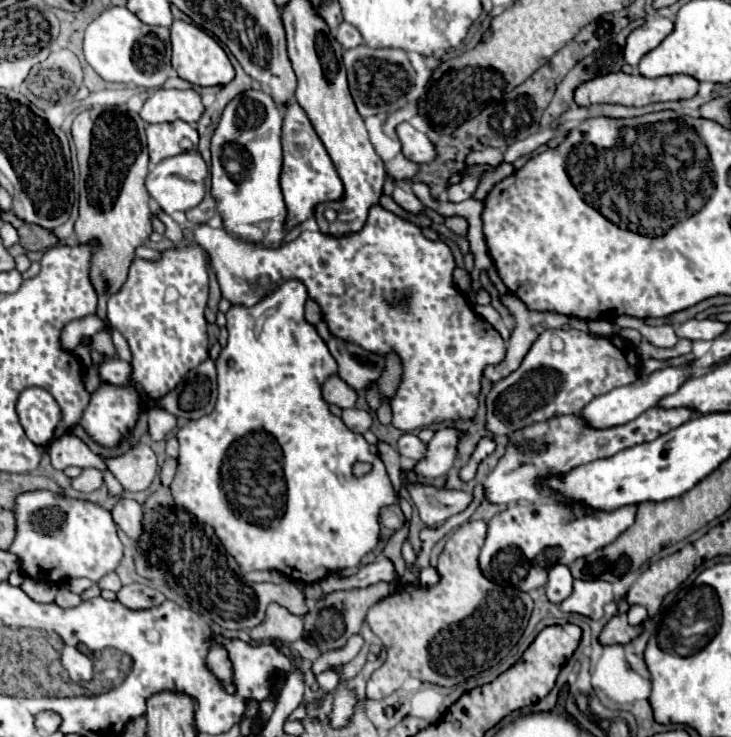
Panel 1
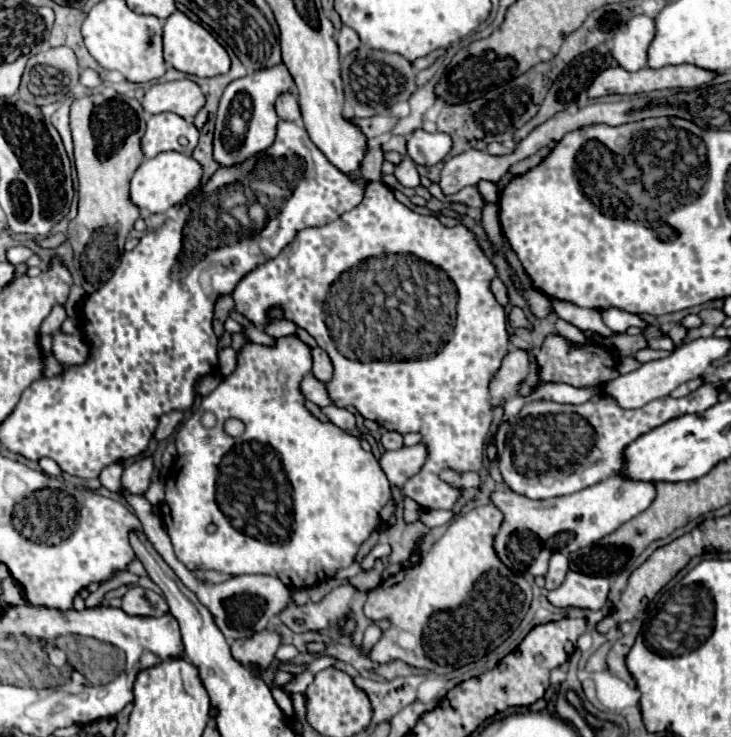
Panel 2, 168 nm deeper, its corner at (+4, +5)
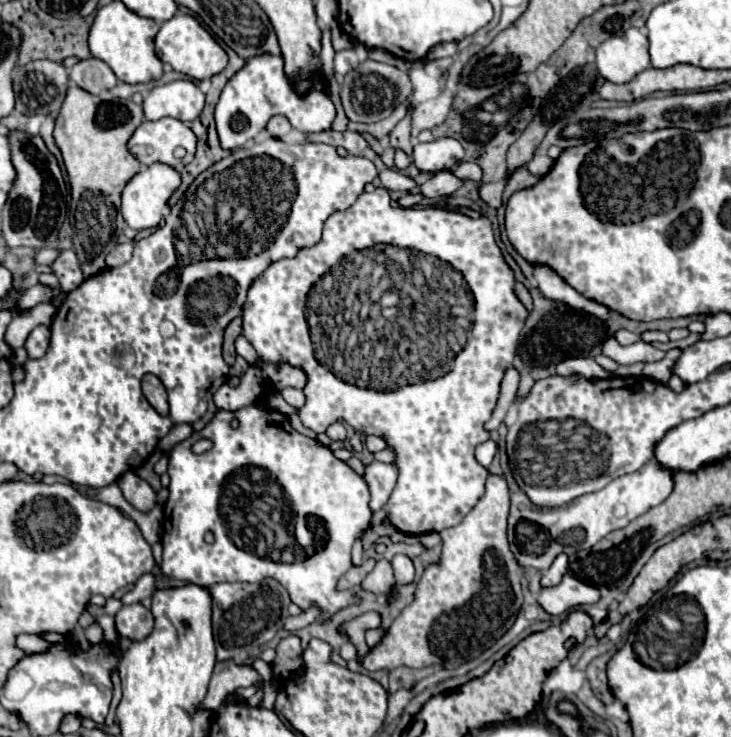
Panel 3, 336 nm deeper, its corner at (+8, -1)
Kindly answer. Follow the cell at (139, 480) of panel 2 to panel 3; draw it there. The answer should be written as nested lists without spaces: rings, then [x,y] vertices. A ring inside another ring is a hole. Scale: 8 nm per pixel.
[[[126,472],[118,482],[116,482],[124,494],[124,498],[142,512],[148,512],[154,502],[156,502],[156,492],[150,488],[150,484],[146,480],[142,480],[140,476],[136,476],[134,472]]]

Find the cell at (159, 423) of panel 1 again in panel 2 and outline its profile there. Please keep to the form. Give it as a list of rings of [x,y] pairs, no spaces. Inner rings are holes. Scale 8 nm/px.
[[[170,412],[170,414],[164,414],[158,422],[158,428],[156,428],[156,440],[166,440],[178,426],[180,422],[184,420],[184,414],[182,412]]]

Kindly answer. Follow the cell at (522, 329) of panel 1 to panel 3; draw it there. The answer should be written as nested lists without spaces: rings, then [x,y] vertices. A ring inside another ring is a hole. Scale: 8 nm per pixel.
[[[508,368],[506,374],[504,374],[504,380],[502,380],[502,386],[500,386],[498,404],[496,404],[496,408],[494,408],[492,416],[490,416],[490,420],[486,422],[486,428],[488,428],[490,432],[496,430],[496,428],[502,424],[502,420],[504,420],[504,416],[506,416],[510,404],[516,400],[518,382],[520,382],[520,372],[518,372],[516,368]]]

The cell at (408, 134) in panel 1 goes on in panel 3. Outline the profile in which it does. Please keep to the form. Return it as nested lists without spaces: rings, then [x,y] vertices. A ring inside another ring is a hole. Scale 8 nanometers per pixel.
[[[438,138],[432,142],[420,142],[414,146],[412,160],[420,172],[452,170],[464,158],[464,148],[454,138]]]

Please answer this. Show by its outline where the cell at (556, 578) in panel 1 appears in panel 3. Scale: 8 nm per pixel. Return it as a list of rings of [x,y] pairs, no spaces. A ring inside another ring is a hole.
[[[560,554],[560,556],[554,560],[554,564],[542,574],[542,586],[548,588],[548,586],[560,584],[562,576],[566,574],[566,568],[568,568],[568,558],[566,558],[566,554]]]

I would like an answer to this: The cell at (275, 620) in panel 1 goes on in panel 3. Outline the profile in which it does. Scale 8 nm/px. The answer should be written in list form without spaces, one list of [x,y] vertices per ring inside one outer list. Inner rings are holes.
[[[236,660],[216,662],[210,688],[202,706],[206,710],[216,710],[224,700],[224,696],[230,694],[234,688],[246,688],[246,686],[258,684],[260,680],[262,680],[260,674],[252,666],[242,666]]]

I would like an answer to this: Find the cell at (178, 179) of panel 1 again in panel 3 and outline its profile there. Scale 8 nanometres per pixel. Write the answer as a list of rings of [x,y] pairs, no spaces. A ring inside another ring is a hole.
[[[156,162],[148,168],[140,170],[138,174],[134,174],[122,190],[122,208],[120,208],[120,212],[126,220],[126,224],[134,230],[156,226],[162,220],[162,210],[164,210],[166,202],[170,200],[170,196],[174,194],[174,190],[180,184],[182,184],[182,178],[176,172],[176,168],[172,168],[168,164],[160,164],[160,162]]]

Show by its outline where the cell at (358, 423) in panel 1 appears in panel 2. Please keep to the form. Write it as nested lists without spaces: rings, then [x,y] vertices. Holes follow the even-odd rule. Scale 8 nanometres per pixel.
[[[330,405],[322,408],[322,412],[328,416],[328,420],[330,420],[334,426],[338,426],[338,428],[342,428],[342,430],[346,430],[346,432],[350,432],[350,430],[356,426],[354,414],[348,412],[346,408],[336,408],[336,406]]]

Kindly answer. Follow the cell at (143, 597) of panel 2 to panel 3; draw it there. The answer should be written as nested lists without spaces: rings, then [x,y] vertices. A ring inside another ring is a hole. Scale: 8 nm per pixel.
[[[140,602],[122,606],[116,614],[116,630],[130,640],[148,638],[148,634],[152,634],[152,626],[152,610]]]

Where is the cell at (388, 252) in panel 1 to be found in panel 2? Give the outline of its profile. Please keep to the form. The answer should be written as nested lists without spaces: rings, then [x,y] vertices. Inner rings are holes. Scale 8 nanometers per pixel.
[[[368,182],[364,200],[356,208],[344,212],[340,220],[334,220],[324,228],[306,228],[304,232],[298,232],[296,240],[288,244],[288,248],[284,248],[284,252],[280,252],[276,260],[268,260],[268,264],[262,264],[260,268],[256,268],[256,272],[244,276],[244,280],[236,286],[232,298],[236,302],[236,312],[240,312],[256,328],[270,324],[272,322],[270,314],[274,308],[278,308],[282,310],[284,320],[290,320],[298,328],[304,328],[316,340],[316,344],[328,354],[334,368],[332,378],[326,382],[326,390],[334,406],[338,408],[354,406],[362,414],[362,418],[376,420],[378,426],[394,430],[402,436],[410,432],[420,434],[422,444],[426,446],[428,452],[426,462],[416,476],[406,480],[406,484],[402,486],[402,494],[412,498],[418,506],[422,506],[422,510],[452,510],[454,504],[462,498],[462,488],[454,488],[448,482],[440,480],[440,472],[454,470],[458,474],[464,474],[464,472],[478,472],[482,468],[484,448],[492,424],[488,386],[496,376],[496,372],[500,370],[502,358],[506,356],[510,344],[506,332],[506,312],[490,290],[490,282],[496,276],[498,276],[496,266],[490,262],[490,258],[476,242],[474,232],[470,232],[464,224],[448,228],[436,216],[424,216],[400,204],[394,198],[392,186],[384,182]],[[384,252],[412,252],[414,256],[420,256],[422,260],[428,260],[430,264],[444,268],[444,272],[452,276],[452,282],[458,288],[458,316],[454,334],[450,342],[432,358],[404,360],[404,362],[378,360],[372,364],[362,364],[342,356],[330,340],[328,328],[324,324],[324,296],[328,296],[328,284],[332,284],[332,280],[336,280],[336,276],[340,276],[344,268],[352,268],[352,264],[358,264],[368,256],[382,256]]]

